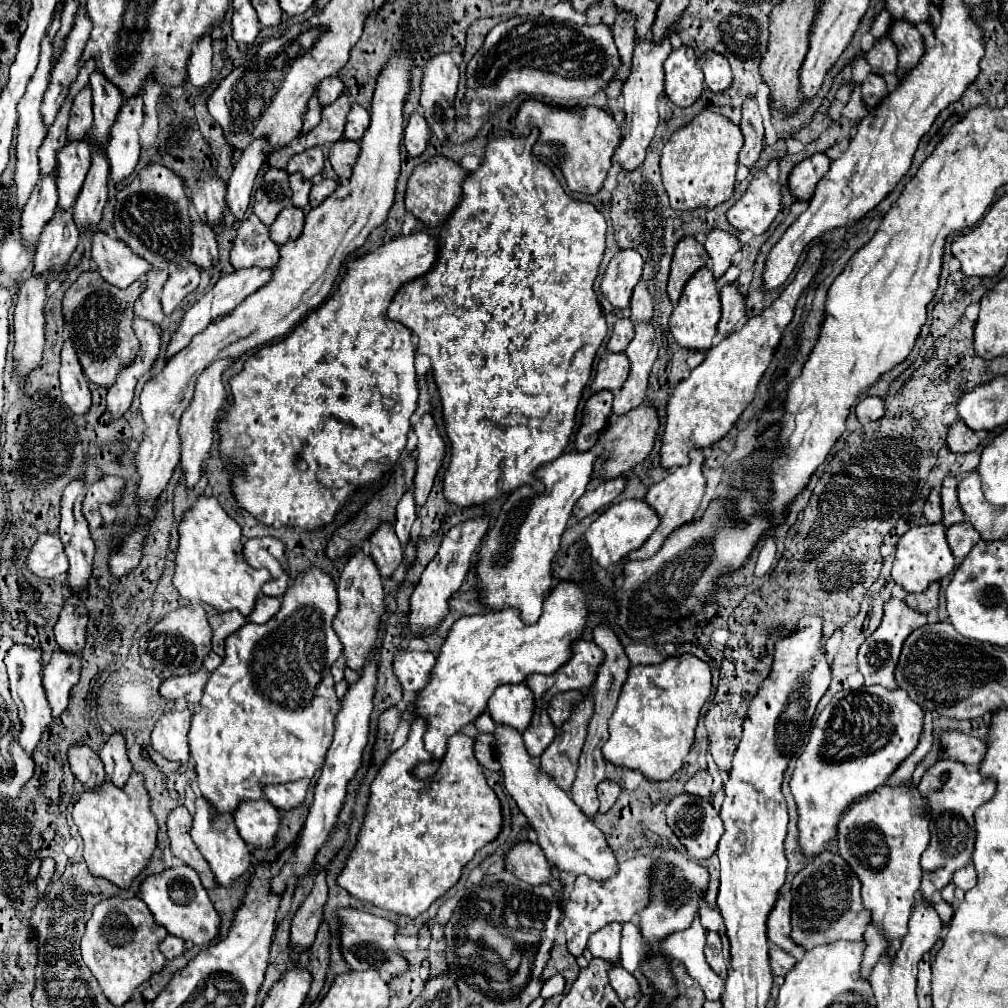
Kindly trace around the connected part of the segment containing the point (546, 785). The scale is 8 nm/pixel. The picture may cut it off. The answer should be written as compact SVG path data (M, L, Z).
M495 723L495 733L493 735L495 735L495 759L499 761L501 771L503 771L503 779L505 779L503 785L507 789L507 793L513 797L513 801L517 803L517 807L521 809L521 813L529 819L529 825L535 829L535 833L539 837L537 843L541 845L547 861L555 863L565 873L587 875L591 879L609 879L611 875L615 875L617 859L607 845L605 835L593 825L593 821L587 815L583 815L583 811L573 803L573 799L563 789L559 789L555 785L555 781L533 763L533 757L527 753L527 749L523 745L521 733L517 729L509 727L509 725Z

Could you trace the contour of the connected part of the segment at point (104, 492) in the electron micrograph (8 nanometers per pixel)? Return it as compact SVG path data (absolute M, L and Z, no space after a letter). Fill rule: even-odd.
M103 475L99 477L87 491L87 497L83 501L83 513L85 513L85 519L89 523L89 531L93 533L95 529L101 527L103 519L99 515L99 505L101 503L115 503L121 495L121 489L123 489L123 479L121 477L109 477L109 475Z

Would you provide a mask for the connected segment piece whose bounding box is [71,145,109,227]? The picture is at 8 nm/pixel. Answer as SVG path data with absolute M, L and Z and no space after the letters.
M93 145L91 147L91 167L87 173L87 179L83 183L83 189L77 197L75 207L71 213L75 215L77 227L97 225L101 221L101 211L107 201L107 181L109 181L109 161L107 153Z

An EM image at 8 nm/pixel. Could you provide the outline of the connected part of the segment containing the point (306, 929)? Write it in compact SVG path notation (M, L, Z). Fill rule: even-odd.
M325 869L315 877L315 887L309 897L301 903L291 919L291 951L299 953L313 945L315 933L321 923L321 909L327 901L327 883L325 883Z

